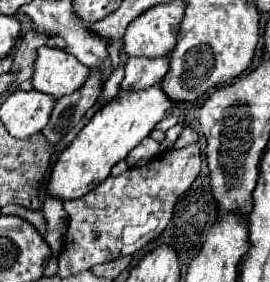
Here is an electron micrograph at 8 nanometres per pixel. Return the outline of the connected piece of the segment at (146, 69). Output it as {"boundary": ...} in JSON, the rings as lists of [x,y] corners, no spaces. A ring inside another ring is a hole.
{"boundary":[[[131,57],[125,63],[125,77],[121,89],[147,89],[163,79],[169,69],[169,59],[141,59]]]}

